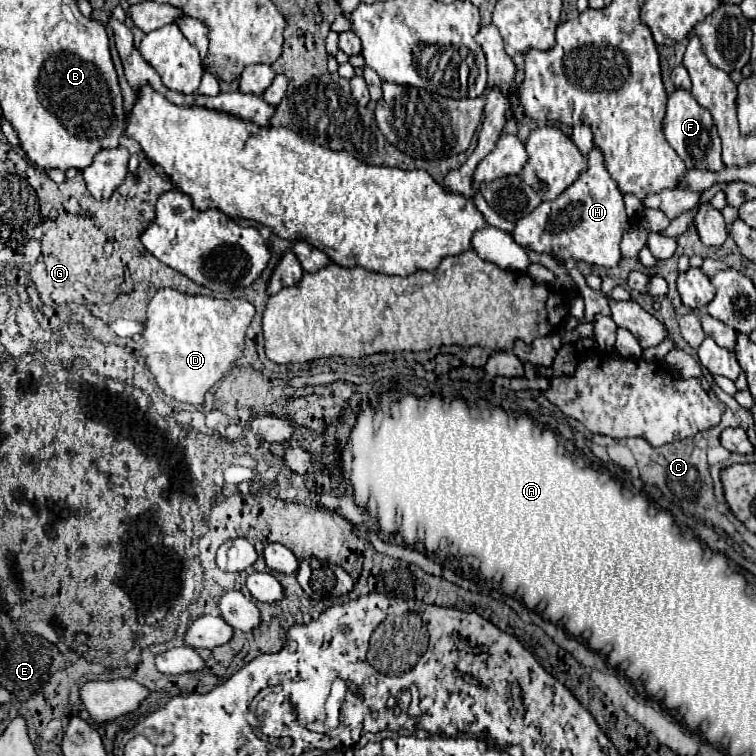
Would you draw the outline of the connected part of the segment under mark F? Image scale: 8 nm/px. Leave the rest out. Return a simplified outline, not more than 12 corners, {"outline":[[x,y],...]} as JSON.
{"outline":[[690,91],[668,97],[662,131],[688,169],[722,169],[712,115]]}

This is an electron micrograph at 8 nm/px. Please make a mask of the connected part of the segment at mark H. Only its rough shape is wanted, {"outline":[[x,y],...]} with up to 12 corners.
{"outline":[[602,151],[512,237],[560,261],[616,267],[628,227]]}

